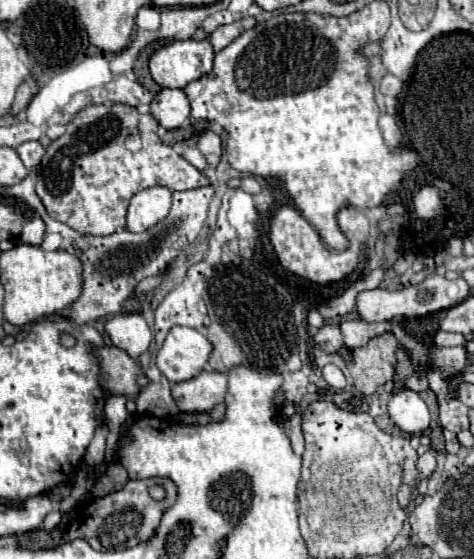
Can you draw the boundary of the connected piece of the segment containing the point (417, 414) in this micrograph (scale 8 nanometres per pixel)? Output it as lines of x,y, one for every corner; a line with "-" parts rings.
404,389
390,397
388,413
392,421
410,435
422,435
430,427
430,411
420,393

